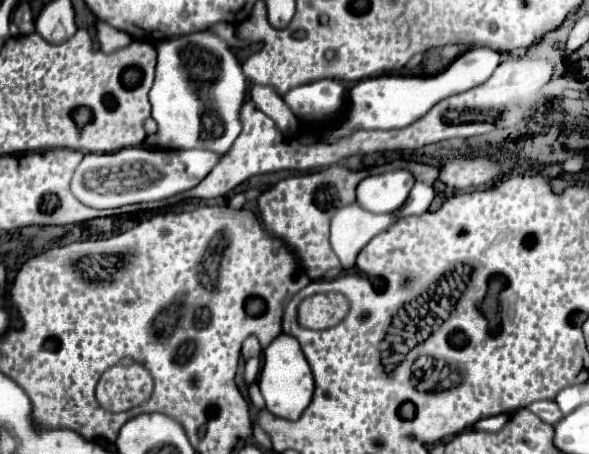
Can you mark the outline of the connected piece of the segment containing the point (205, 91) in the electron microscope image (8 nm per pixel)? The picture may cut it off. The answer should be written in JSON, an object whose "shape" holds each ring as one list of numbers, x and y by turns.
{"shape":[[162,42,156,48,157,63,155,79,150,90,152,118,158,124,156,148,202,148,224,154,234,138,240,134,238,110,242,96,246,92,246,80,242,78,242,68,232,54,232,50,202,50,202,42]]}

